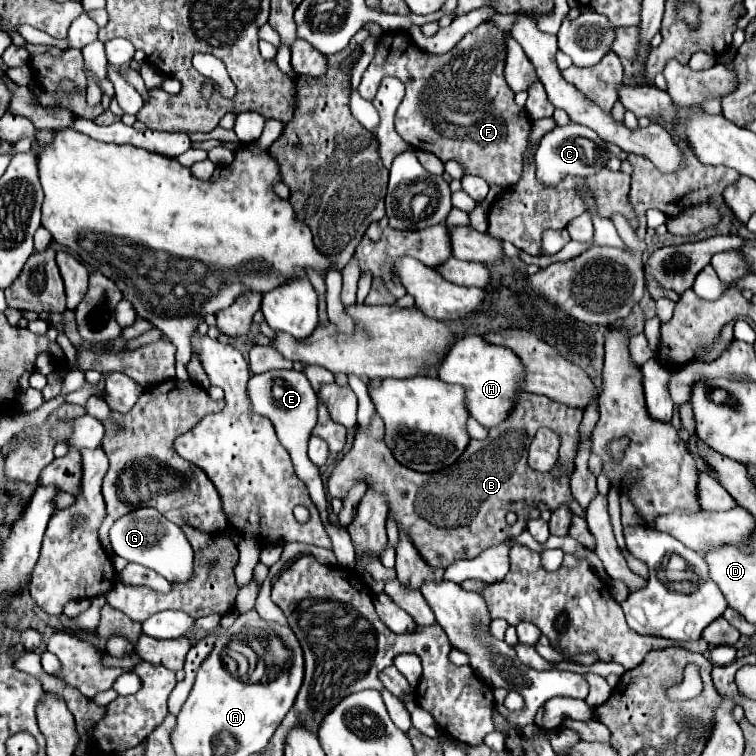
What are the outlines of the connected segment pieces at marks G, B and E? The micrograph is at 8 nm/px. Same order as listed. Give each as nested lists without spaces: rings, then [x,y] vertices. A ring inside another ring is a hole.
[[[141,507],[141,509],[131,511],[129,515],[117,519],[117,523],[113,523],[113,527],[109,531],[109,539],[111,539],[111,547],[113,547],[115,555],[157,571],[169,583],[187,581],[191,577],[193,549],[191,549],[187,537],[175,523],[169,523],[153,507]]]
[[[527,391],[515,393],[515,399],[517,401],[509,417],[497,427],[491,427],[487,439],[471,439],[457,463],[445,467],[443,473],[417,473],[397,463],[389,447],[385,447],[385,423],[375,413],[371,425],[365,431],[357,431],[351,451],[335,465],[327,481],[329,495],[341,495],[339,491],[349,491],[357,479],[363,479],[365,475],[367,485],[385,491],[397,525],[413,539],[423,559],[433,567],[443,569],[459,559],[477,557],[483,549],[501,543],[501,539],[519,535],[525,521],[525,517],[521,517],[521,507],[525,505],[529,505],[525,515],[531,519],[541,515],[539,503],[545,503],[549,511],[567,505],[575,515],[585,517],[585,509],[575,501],[569,487],[569,479],[575,471],[573,459],[577,455],[583,409],[573,409],[549,397]],[[541,427],[549,427],[561,437],[559,477],[553,477],[551,473],[539,473],[527,465],[531,439]],[[511,511],[517,515],[517,523],[513,525],[505,521],[507,513]]]
[[[273,369],[273,371],[265,371],[261,375],[251,377],[247,383],[247,395],[253,411],[257,411],[259,415],[267,417],[273,423],[281,445],[291,455],[297,477],[307,485],[307,491],[313,503],[317,505],[317,509],[321,509],[321,519],[327,521],[327,501],[325,501],[325,489],[319,477],[319,467],[313,465],[307,457],[307,441],[317,423],[317,393],[313,391],[311,383],[301,371]]]

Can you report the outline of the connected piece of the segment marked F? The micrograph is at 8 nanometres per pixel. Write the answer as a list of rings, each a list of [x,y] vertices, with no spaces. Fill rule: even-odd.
[[[481,23],[471,33],[467,33],[449,53],[433,55],[421,51],[407,31],[389,31],[381,37],[375,59],[365,71],[365,99],[371,101],[377,93],[377,87],[385,75],[397,77],[405,85],[405,97],[395,115],[397,133],[415,149],[429,151],[441,161],[455,159],[461,163],[465,175],[479,175],[489,185],[513,187],[523,173],[523,155],[529,147],[531,119],[527,119],[525,107],[515,103],[515,93],[503,77],[505,67],[505,37],[507,33],[499,31],[491,23]]]

